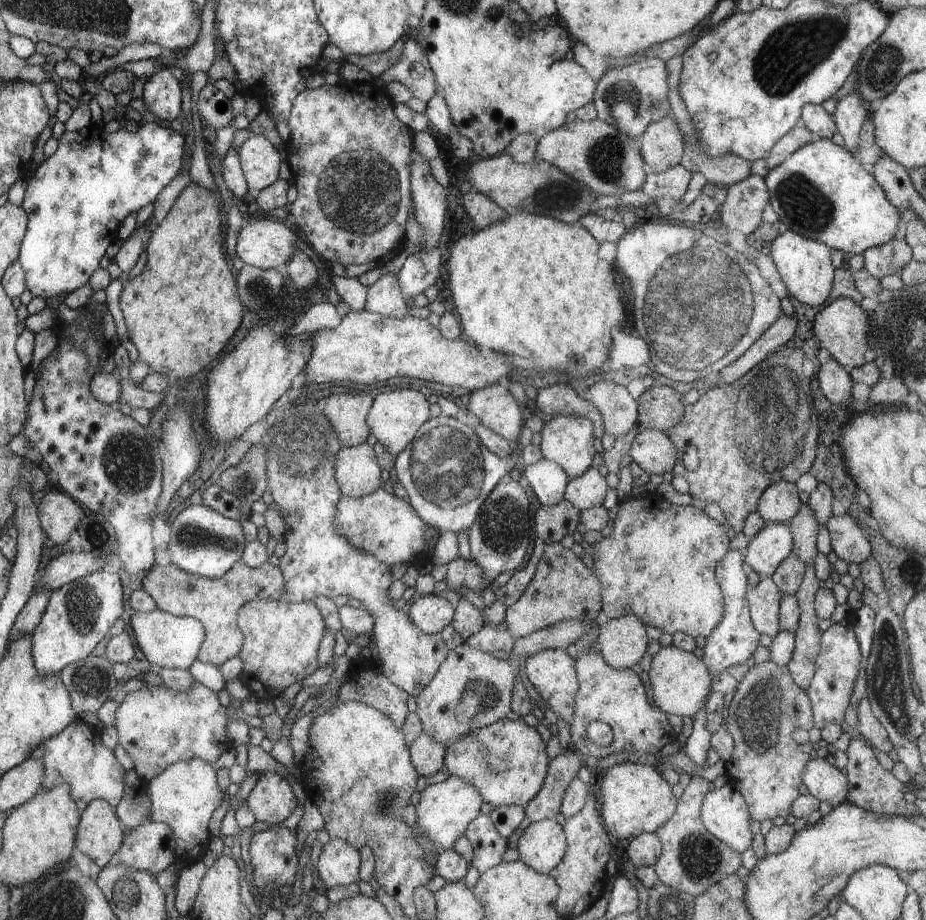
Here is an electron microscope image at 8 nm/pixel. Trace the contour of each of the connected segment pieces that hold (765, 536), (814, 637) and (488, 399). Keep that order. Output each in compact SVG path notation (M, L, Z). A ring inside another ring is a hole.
M789 523L767 524L744 549L746 564L761 578L771 577L793 552L793 531Z
M812 563L806 564L804 582L795 597L799 606L799 625L795 630L796 645L792 660L787 665L790 674L804 690L810 686L816 672L816 661L821 647L819 618L815 611L815 594L820 588L820 580L814 574Z
M496 382L484 388L472 391L469 396L470 399L467 410L468 412L472 412L474 416L477 416L482 425L513 444L518 440L520 430L522 430L522 412L520 412L520 406L516 404L516 400L512 398L512 394L510 394L506 388L502 388L502 386Z

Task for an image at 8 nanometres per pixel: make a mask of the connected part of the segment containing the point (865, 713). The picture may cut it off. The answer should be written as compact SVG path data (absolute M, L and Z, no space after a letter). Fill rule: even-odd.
M863 697L856 708L858 717L858 727L854 734L862 737L872 748L877 748L882 752L889 752L893 749L888 733L882 723L873 715L870 701Z

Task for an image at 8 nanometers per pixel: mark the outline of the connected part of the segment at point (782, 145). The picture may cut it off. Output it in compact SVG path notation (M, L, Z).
M802 124L794 127L786 133L776 145L767 160L767 168L770 170L775 166L781 165L788 157L801 149L804 144L810 144L819 139L818 134L814 133Z

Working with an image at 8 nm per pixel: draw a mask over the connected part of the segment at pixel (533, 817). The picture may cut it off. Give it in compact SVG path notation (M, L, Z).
M561 752L550 761L549 776L545 778L541 792L524 806L525 817L531 823L554 819L559 812L568 785L580 768L580 760L574 752Z

